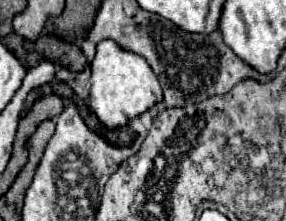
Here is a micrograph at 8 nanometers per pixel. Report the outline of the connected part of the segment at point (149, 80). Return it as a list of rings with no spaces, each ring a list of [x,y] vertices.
[[[104,40],[98,44],[98,52],[92,62],[90,82],[92,82],[92,90],[90,90],[88,106],[98,116],[100,124],[104,124],[108,130],[126,126],[130,120],[148,112],[158,102],[162,102],[160,82],[152,72],[152,68],[148,66],[148,62],[134,52],[122,50],[112,40]]]

